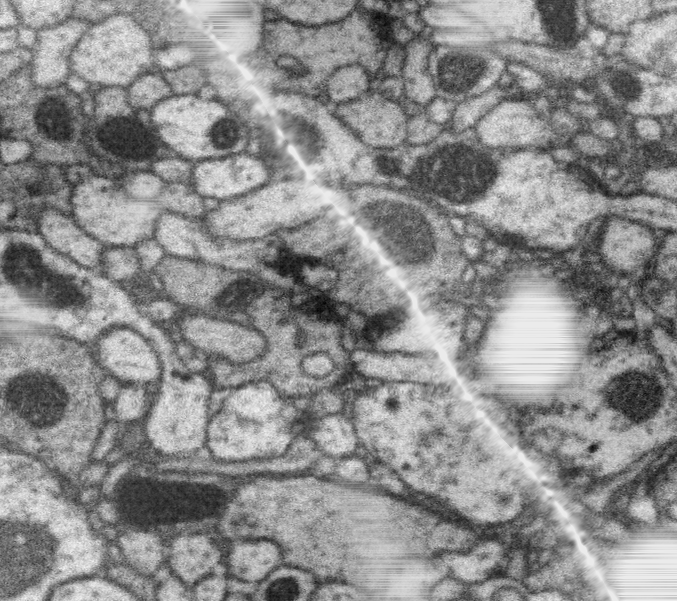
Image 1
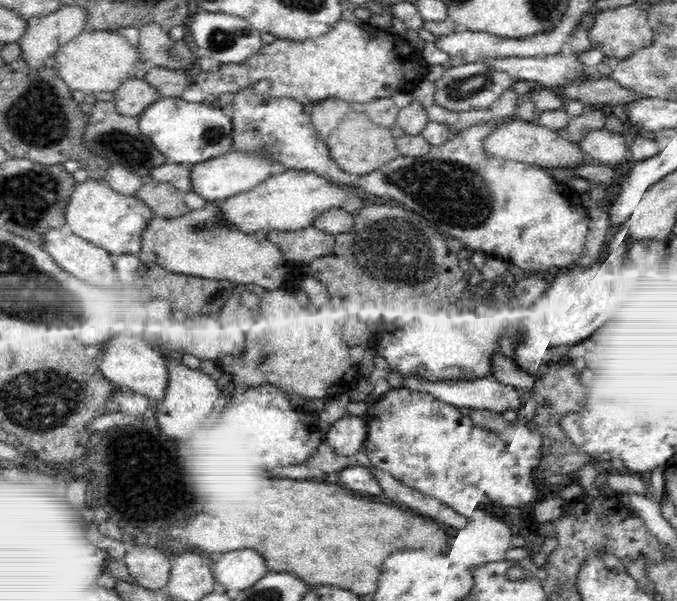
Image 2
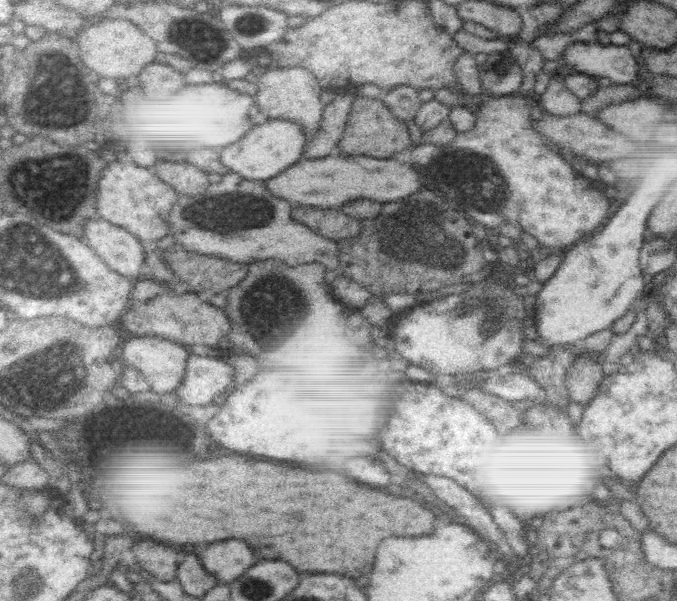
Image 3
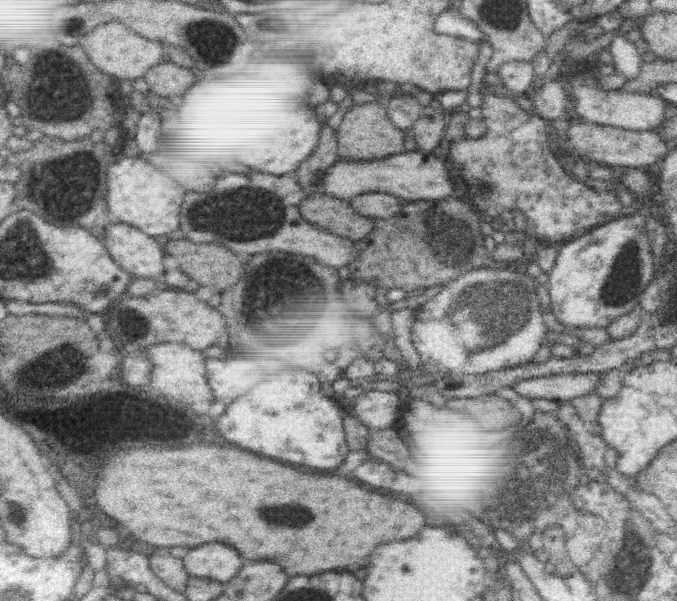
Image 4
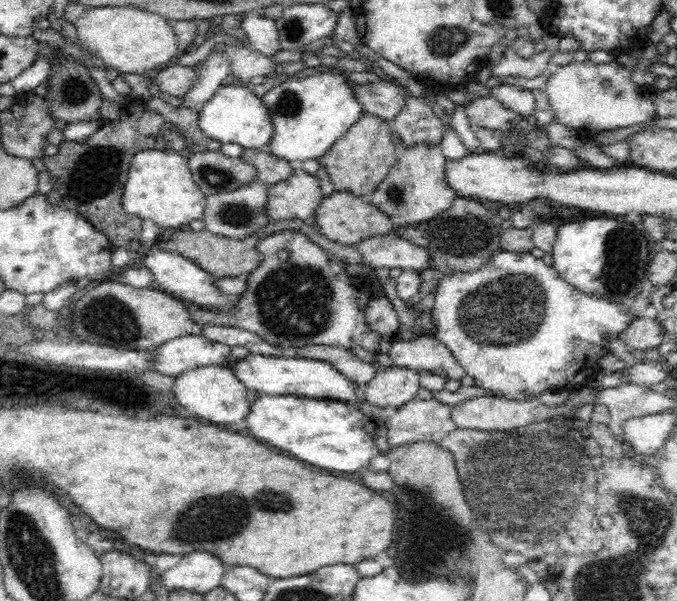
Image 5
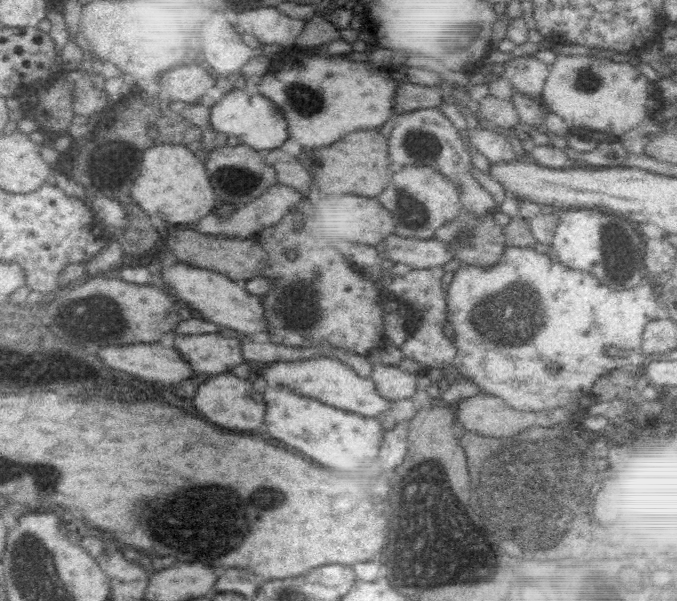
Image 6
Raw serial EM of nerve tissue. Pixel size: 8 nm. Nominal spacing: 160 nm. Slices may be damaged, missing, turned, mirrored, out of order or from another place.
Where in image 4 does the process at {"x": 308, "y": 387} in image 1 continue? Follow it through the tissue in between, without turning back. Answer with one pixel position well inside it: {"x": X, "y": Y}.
{"x": 289, "y": 308}

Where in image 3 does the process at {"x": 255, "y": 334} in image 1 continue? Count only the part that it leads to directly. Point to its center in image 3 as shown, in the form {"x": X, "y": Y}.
{"x": 184, "y": 320}

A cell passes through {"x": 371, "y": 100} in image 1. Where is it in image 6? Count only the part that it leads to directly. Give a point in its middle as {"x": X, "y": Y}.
{"x": 359, "y": 165}

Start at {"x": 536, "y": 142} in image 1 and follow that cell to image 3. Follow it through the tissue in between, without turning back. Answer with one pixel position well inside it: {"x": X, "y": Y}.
{"x": 585, "y": 136}

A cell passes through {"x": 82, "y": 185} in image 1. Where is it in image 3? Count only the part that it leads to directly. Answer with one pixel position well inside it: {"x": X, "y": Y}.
{"x": 132, "y": 197}

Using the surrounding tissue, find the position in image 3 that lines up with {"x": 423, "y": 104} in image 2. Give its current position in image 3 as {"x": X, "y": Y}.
{"x": 440, "y": 90}

